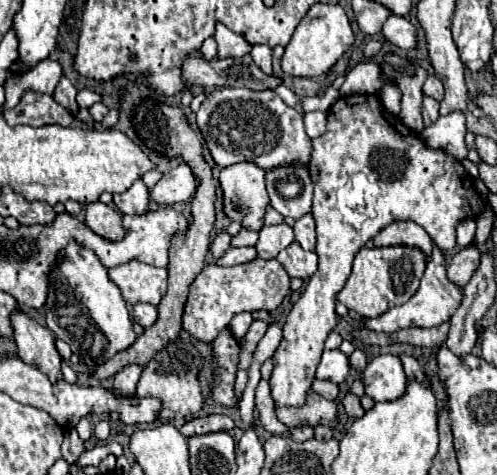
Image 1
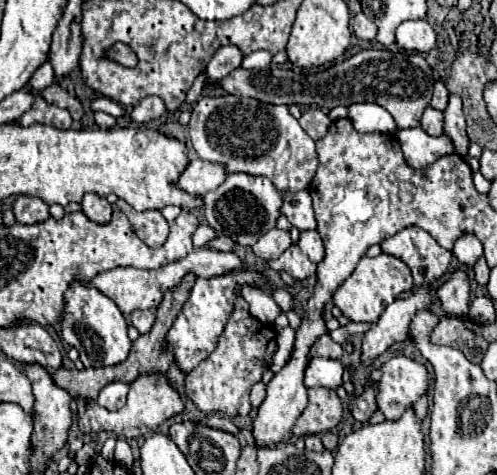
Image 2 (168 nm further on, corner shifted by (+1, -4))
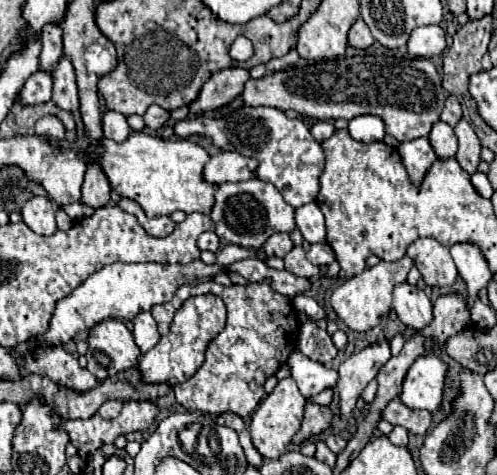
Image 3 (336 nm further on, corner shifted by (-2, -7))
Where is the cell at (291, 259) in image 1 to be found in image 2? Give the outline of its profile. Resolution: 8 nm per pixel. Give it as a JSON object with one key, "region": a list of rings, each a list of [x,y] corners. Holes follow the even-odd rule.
{"region":[[[292,244],[280,258],[270,260],[268,266],[274,268],[276,272],[284,270],[292,278],[296,278],[296,280],[306,280],[306,278],[310,278],[310,276],[316,274],[316,264],[310,262],[308,256],[304,256],[302,250],[296,244]]]}

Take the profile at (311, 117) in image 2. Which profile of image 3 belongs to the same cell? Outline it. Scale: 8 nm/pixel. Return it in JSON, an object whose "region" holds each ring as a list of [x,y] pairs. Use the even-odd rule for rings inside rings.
{"region":[[[315,121],[315,125],[311,127],[311,135],[313,135],[319,143],[325,141],[325,139],[329,139],[333,133],[335,133],[335,127],[333,127],[333,123],[329,123],[329,121]]]}

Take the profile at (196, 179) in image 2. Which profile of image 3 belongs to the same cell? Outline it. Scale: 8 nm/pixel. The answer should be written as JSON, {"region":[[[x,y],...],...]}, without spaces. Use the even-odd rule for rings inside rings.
{"region":[[[221,151],[215,157],[211,157],[203,167],[203,179],[209,185],[221,185],[227,181],[233,181],[233,183],[247,181],[253,177],[255,165],[257,163],[253,159],[247,159],[239,153]]]}

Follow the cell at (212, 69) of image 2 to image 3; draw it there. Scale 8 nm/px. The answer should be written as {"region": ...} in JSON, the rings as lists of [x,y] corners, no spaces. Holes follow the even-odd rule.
{"region":[[[229,67],[217,71],[215,75],[211,75],[211,79],[207,79],[199,97],[189,105],[191,113],[197,115],[227,105],[237,95],[241,95],[247,79],[249,79],[249,71],[243,67]]]}

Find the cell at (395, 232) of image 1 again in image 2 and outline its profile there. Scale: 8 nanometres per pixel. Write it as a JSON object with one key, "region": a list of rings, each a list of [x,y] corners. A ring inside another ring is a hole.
{"region":[[[410,226],[382,242],[382,252],[400,258],[414,276],[414,286],[430,286],[448,272],[452,252],[442,248],[428,232]]]}

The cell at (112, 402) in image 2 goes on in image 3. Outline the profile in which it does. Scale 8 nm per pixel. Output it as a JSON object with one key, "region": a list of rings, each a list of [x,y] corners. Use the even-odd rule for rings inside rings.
{"region":[[[109,399],[109,401],[105,401],[105,403],[99,407],[97,413],[99,413],[103,419],[113,419],[113,417],[119,415],[121,407],[123,407],[123,401],[119,401],[119,399]]]}

